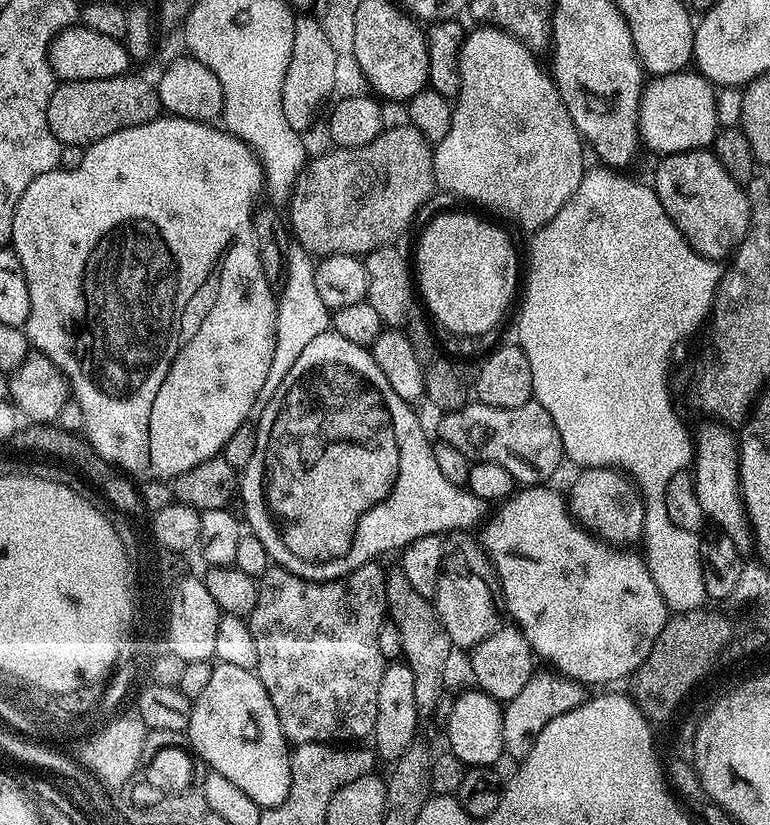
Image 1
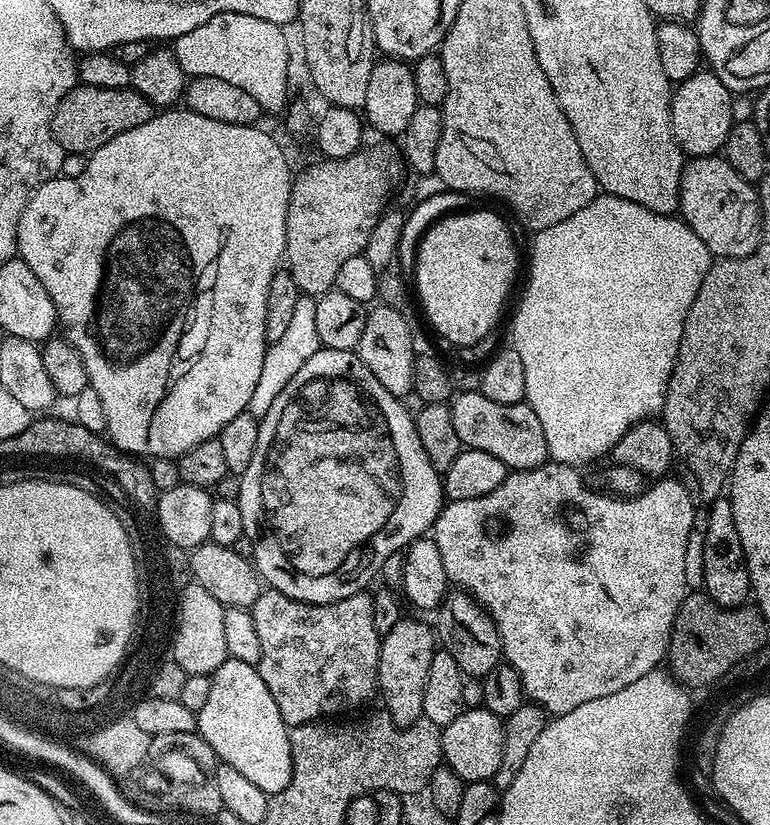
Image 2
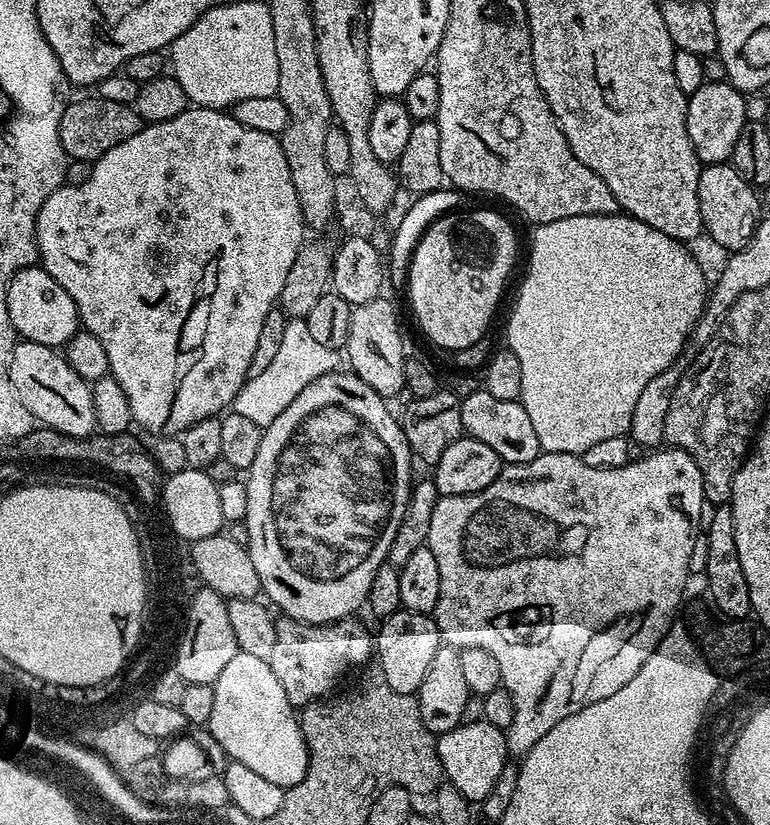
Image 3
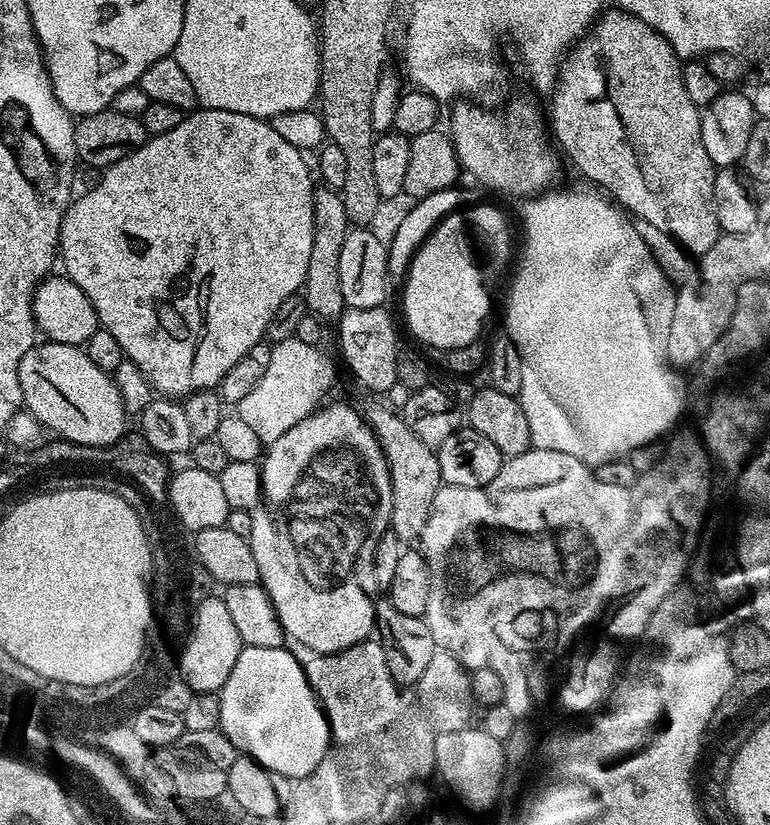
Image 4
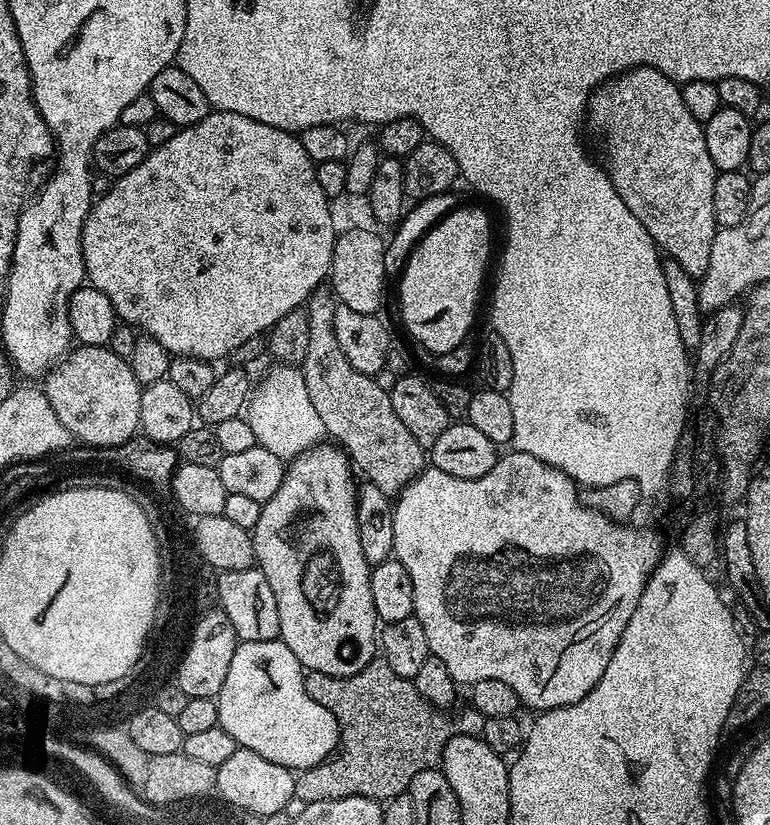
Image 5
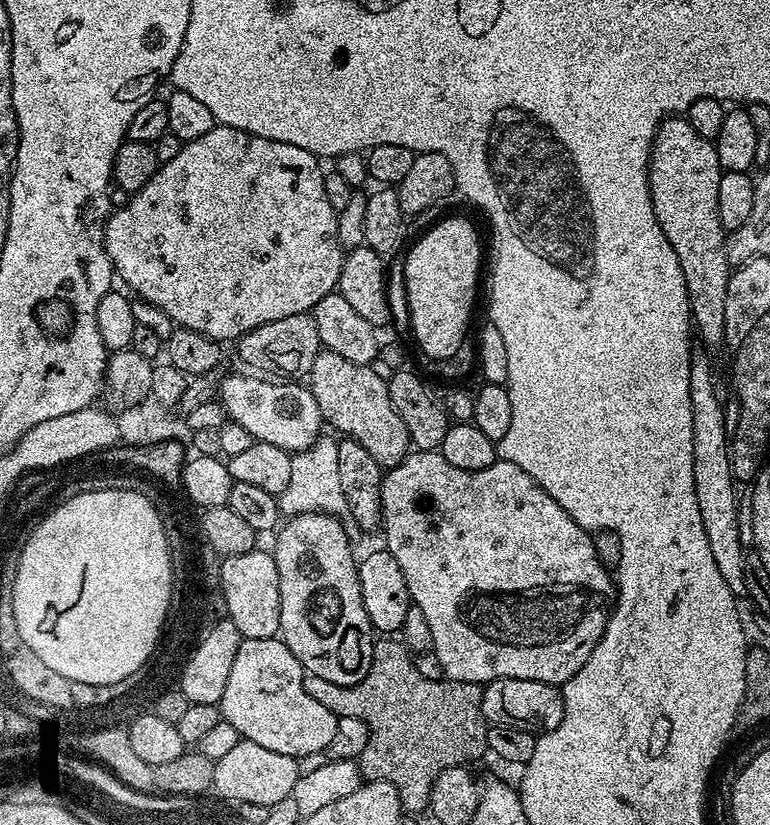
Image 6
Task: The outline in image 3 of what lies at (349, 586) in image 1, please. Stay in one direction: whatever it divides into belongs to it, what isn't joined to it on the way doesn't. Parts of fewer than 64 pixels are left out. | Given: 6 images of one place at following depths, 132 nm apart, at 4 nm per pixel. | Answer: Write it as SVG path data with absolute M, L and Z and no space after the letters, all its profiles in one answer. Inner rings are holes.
M281 615L276 621L274 630L274 651L270 653L267 660L270 670L274 670L282 690L286 690L286 698L294 706L311 704L314 700L327 697L333 691L332 688L351 668L359 669L369 663L368 659L374 656L374 636L364 624L359 624L359 619L349 618L346 620L335 620L329 624L307 624L291 620L289 616Z

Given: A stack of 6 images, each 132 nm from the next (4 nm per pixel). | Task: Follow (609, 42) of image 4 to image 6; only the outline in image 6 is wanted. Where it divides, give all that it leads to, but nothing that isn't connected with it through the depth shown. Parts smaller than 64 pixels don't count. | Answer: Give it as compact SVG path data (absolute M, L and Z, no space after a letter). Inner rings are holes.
M687 118L663 120L652 144L648 185L652 209L662 226L662 234L674 246L682 274L686 278L688 305L694 328L708 344L723 345L725 299L730 265L726 247L726 230L718 218L718 182L722 169L716 145L694 131Z

